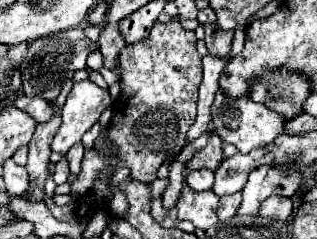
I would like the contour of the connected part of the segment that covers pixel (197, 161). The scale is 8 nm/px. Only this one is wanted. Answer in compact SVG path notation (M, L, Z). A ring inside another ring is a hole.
M212 134L212 140L208 142L208 146L192 158L192 168L188 168L188 172L190 170L200 170L200 168L208 168L208 170L216 172L220 168L222 160L224 160L222 140L220 140L218 134Z

